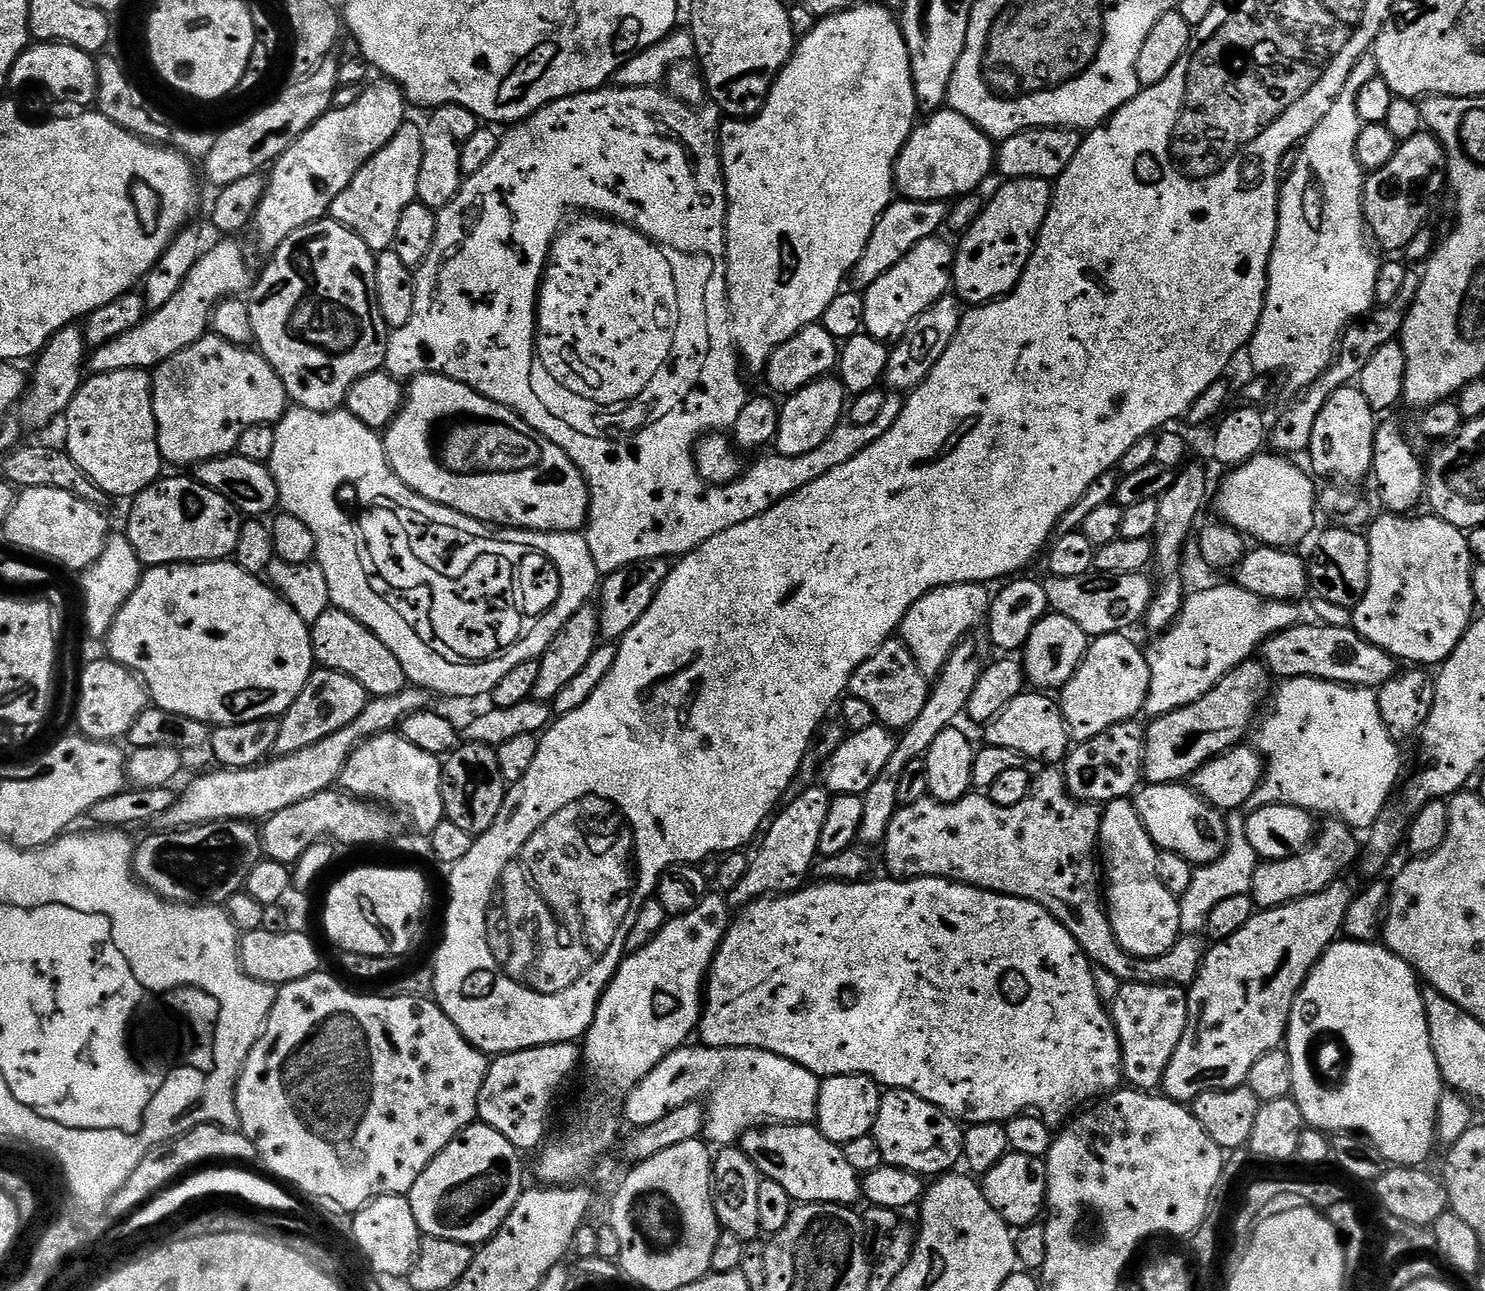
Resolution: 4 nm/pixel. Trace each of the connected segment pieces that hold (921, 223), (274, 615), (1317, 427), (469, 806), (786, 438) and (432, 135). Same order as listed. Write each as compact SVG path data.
M898 198L888 205L887 210L880 216L871 232L870 242L867 243L866 250L863 251L863 258L859 259L855 266L849 272L849 287L858 293L864 293L874 284L887 270L892 269L910 252L914 245L924 241L926 238L937 235L947 223L949 207L943 201L925 201L925 200L905 200Z
M231 559L191 564L161 564L149 567L141 575L134 594L130 594L130 598L122 606L122 610L118 610L108 631L106 643L108 643L107 655L135 672L143 680L144 687L148 689L151 703L155 707L166 710L175 716L200 720L209 726L254 722L258 718L283 716L294 702L294 698L298 698L298 694L302 694L302 686L306 686L306 682L314 670L310 625L298 616L294 606L288 604L272 584L265 582L260 576L250 575Z
M1349 386L1330 394L1326 406L1322 406L1322 414L1318 414L1314 422L1311 471L1317 477L1333 476L1336 482L1356 482L1352 480L1369 475L1372 472L1377 427L1377 413L1373 412L1370 402L1366 402L1366 394L1362 394L1359 387Z
M471 742L461 743L443 757L440 785L446 819L455 822L473 838L494 826L494 818L498 818L498 810L502 810L502 802L507 798L510 787L502 778L502 770L498 770L496 748L491 744Z
M829 374L810 382L783 401L774 448L780 451L777 453L781 457L801 456L810 454L810 450L818 450L818 446L822 446L822 442L826 442L826 438L830 438L833 430L842 423L845 412L846 393L840 379Z
M444 104L429 116L432 117L422 124L422 170L418 170L416 200L430 209L439 210L445 208L458 194L462 183L462 146L466 146L470 134L474 134L478 121L474 113L457 104Z

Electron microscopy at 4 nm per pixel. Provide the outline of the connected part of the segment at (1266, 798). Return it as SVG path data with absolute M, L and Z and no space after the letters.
M1312 676L1284 680L1281 685L1277 692L1275 689L1271 701L1272 713L1264 721L1259 721L1254 732L1254 747L1264 757L1266 767L1264 778L1256 793L1249 798L1247 807L1289 804L1307 808L1313 814L1321 812L1321 817L1338 819L1353 830L1370 830L1385 815L1388 795L1395 790L1396 783L1397 788L1401 783L1401 745L1390 738L1390 730L1382 726L1376 692L1371 688L1354 688L1351 684L1316 680Z

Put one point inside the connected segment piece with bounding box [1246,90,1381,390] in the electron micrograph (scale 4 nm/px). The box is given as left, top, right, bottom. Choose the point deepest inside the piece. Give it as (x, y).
(1322, 274)

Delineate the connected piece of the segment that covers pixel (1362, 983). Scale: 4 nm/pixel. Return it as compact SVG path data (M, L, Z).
M1347 938L1337 939L1335 944L1331 944L1324 955L1321 956L1315 967L1312 968L1311 975L1308 976L1304 983L1303 990L1299 994L1299 998L1296 1000L1295 1007L1292 1008L1292 1021L1288 1024L1288 1035L1286 1037L1286 1051L1290 1058L1290 1066L1294 1070L1294 1086L1292 1087L1291 1099L1295 1100L1298 1110L1302 1110L1304 1115L1304 1123L1309 1128L1319 1128L1320 1131L1329 1134L1359 1134L1372 1141L1372 1144L1378 1150L1382 1150L1382 1154L1388 1159L1389 1165L1392 1166L1420 1166L1425 1162L1424 1159L1432 1152L1432 1147L1437 1147L1438 1141L1436 1138L1436 1119L1438 1118L1440 1097L1444 1095L1446 1091L1446 1085L1444 1079L1440 1076L1438 1070L1438 1062L1434 1058L1434 1050L1432 1049L1432 1043L1430 1042L1430 1026L1428 1025L1428 1010L1429 1007L1426 1003L1425 993L1422 991L1421 981L1416 975L1416 971L1408 965L1402 958L1398 958L1398 954L1394 954L1383 943L1373 942L1367 944L1366 942L1358 942L1357 940L1350 940Z

